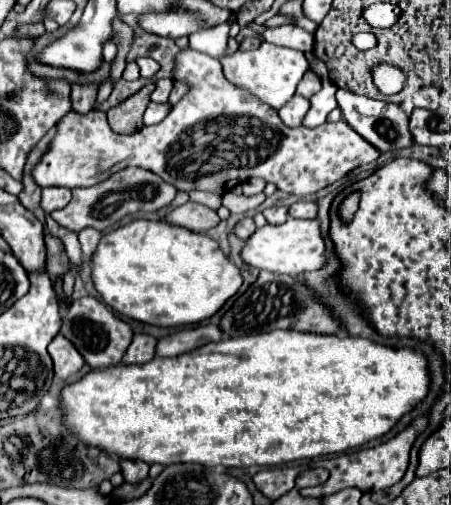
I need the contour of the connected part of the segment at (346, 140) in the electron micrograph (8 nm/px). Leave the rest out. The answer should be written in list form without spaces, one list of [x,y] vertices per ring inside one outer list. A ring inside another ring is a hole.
[[[190,46],[182,48],[174,58],[172,74],[174,80],[190,84],[190,90],[156,126],[142,126],[134,134],[116,134],[106,120],[106,112],[90,110],[88,114],[66,114],[58,124],[58,134],[52,140],[50,150],[32,172],[34,180],[44,188],[78,188],[92,186],[126,166],[138,166],[152,170],[184,192],[206,190],[222,196],[236,184],[256,176],[274,182],[282,192],[310,196],[340,180],[356,166],[374,162],[380,152],[412,144],[408,114],[396,104],[372,100],[350,90],[340,88],[336,100],[342,118],[356,130],[346,122],[326,122],[324,126],[318,126],[318,130],[306,126],[288,128],[280,122],[276,110],[264,106],[244,88],[232,86],[224,78],[220,62],[208,54]]]

